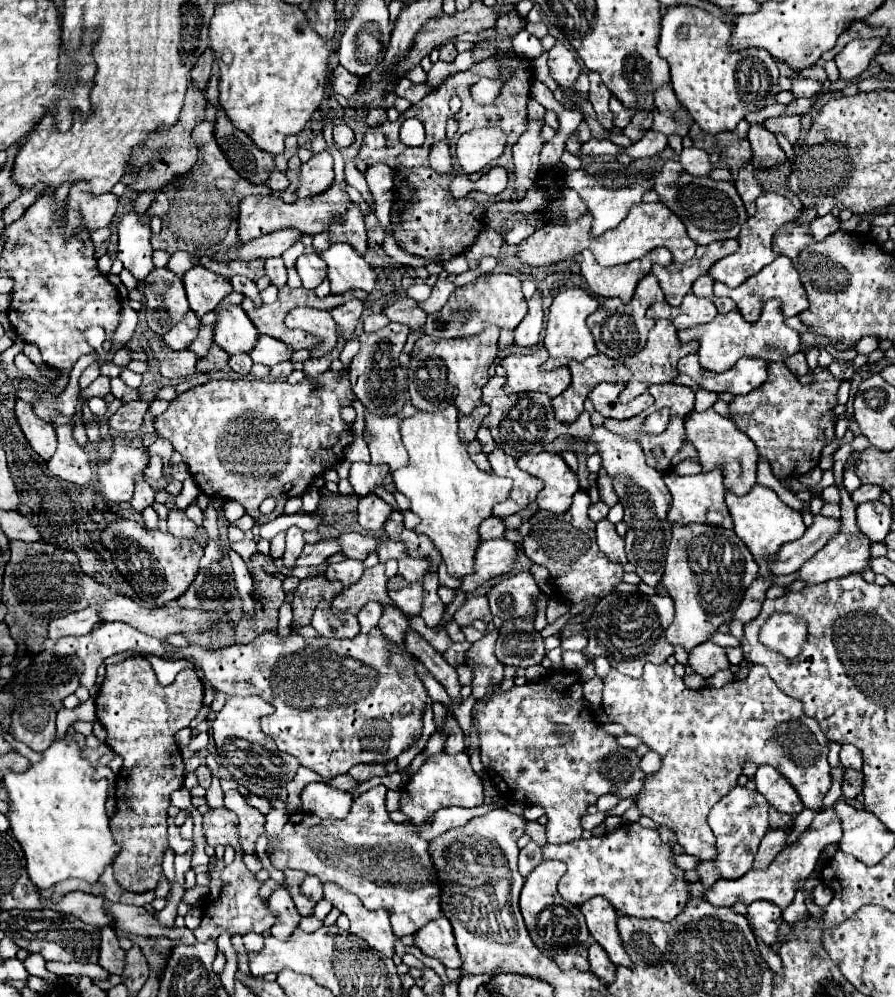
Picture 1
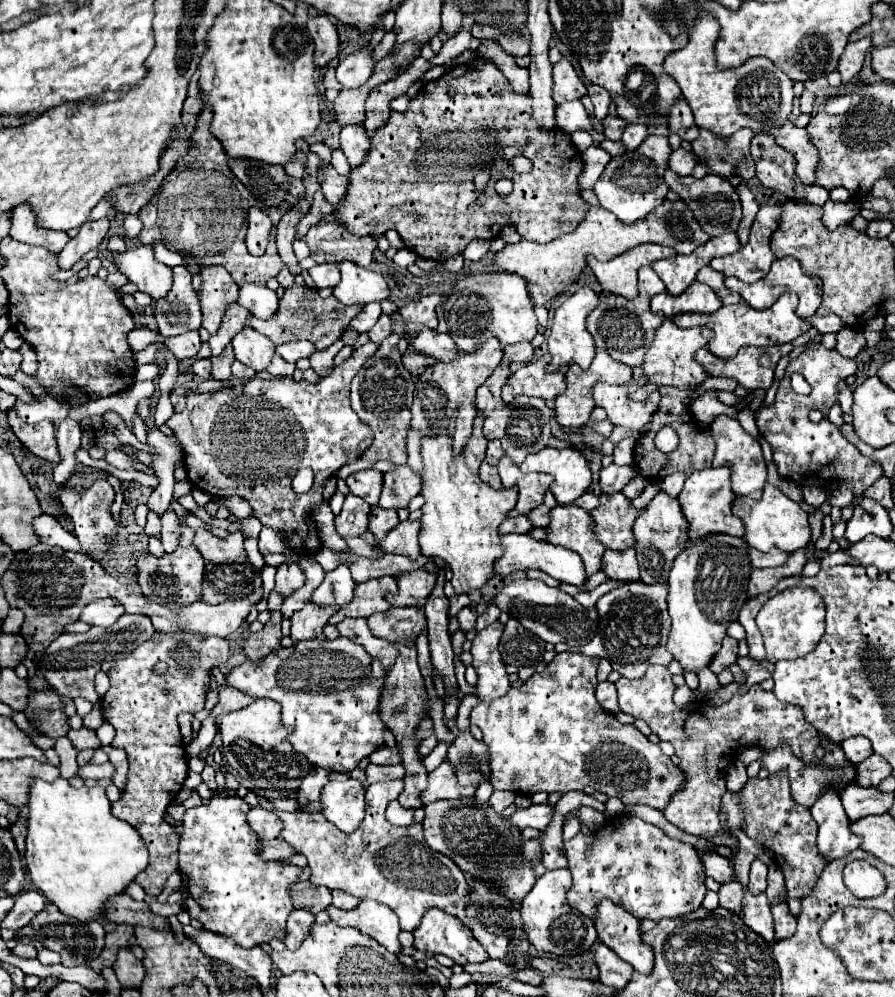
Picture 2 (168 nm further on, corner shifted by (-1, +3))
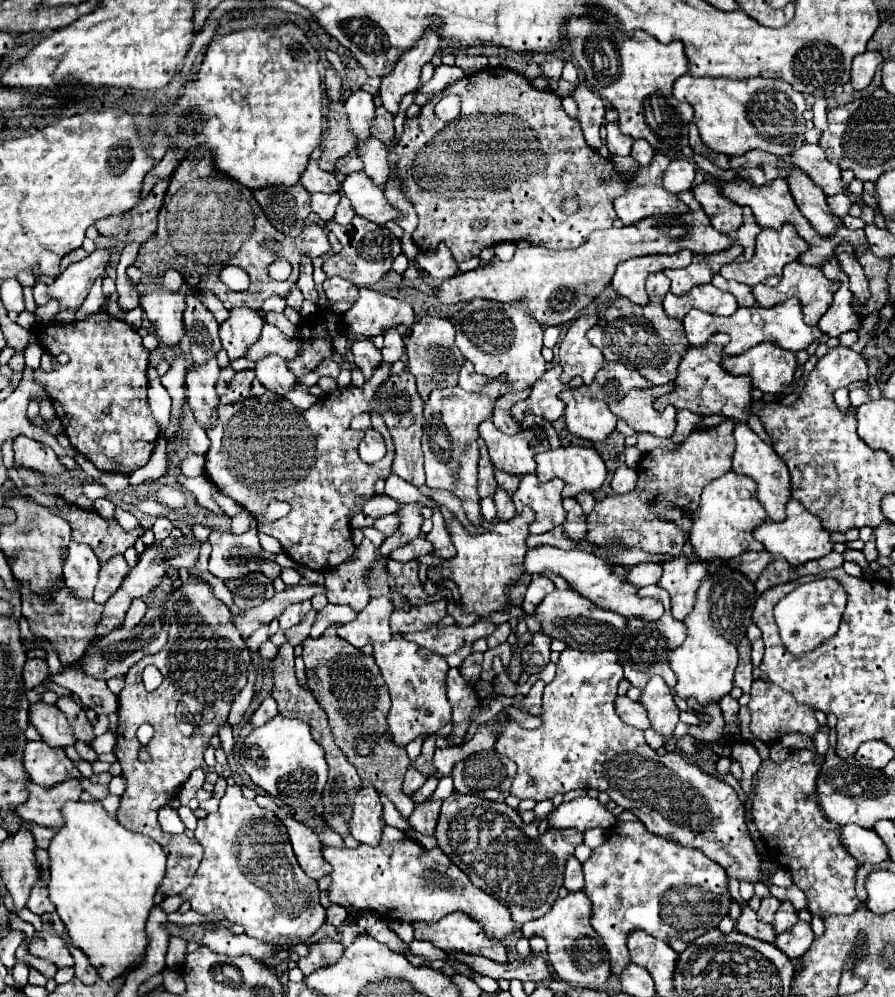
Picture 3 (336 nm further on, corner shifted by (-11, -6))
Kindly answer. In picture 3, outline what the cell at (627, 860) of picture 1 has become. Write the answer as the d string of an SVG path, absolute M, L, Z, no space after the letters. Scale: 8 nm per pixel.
M618 821L610 829L606 841L584 863L584 879L584 893L592 901L590 923L610 953L614 975L620 975L624 965L632 963L626 959L626 939L630 933L646 931L662 941L682 939L692 943L700 933L716 929L732 903L728 875L722 865L698 849L652 835L640 821Z

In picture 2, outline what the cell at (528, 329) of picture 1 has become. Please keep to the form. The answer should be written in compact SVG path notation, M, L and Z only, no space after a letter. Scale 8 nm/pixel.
M522 342L522 344L514 344L514 346L506 346L503 349L506 358L511 363L525 363L527 364L532 360L532 354L534 354L534 346L532 342Z

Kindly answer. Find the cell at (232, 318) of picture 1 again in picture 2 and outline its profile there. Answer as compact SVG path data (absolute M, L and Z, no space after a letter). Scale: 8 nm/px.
M246 326L232 338L232 348L236 358L246 366L252 366L256 372L262 372L274 356L272 340L266 340L266 336L262 336L250 326Z

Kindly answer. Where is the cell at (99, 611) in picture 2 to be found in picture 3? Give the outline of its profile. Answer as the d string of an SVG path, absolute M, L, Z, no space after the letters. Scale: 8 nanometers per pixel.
M134 599L134 601L132 601L132 605L130 605L130 609L128 609L128 615L126 615L124 627L126 627L126 629L136 627L136 623L140 623L140 621L142 621L142 617L144 617L146 609L148 609L148 607L146 607L146 603L144 603L142 599Z

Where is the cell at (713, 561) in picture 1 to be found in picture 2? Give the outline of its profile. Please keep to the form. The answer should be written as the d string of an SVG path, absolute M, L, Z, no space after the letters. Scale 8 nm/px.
M708 534L698 540L688 540L686 548L674 560L668 576L668 608L672 630L668 636L668 652L682 664L684 670L696 672L714 658L726 636L726 628L738 620L742 604L748 600L746 584L752 566L748 544L730 534Z

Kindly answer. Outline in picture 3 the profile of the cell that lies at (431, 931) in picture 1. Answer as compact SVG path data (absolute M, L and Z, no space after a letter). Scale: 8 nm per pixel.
M450 913L436 921L434 925L412 925L414 937L420 941L430 941L434 947L450 953L462 951L470 955L482 955L498 963L506 963L506 945L502 941L492 941L486 937L484 929L476 919L466 913Z

